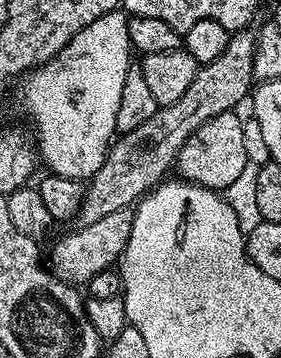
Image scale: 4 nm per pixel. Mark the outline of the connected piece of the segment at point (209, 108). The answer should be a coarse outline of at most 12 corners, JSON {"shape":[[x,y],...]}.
{"shape":[[255,31],[234,32],[173,105],[119,135],[86,180],[93,225],[164,182],[189,136],[253,87]]}

